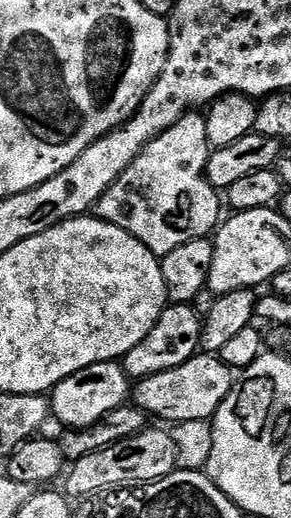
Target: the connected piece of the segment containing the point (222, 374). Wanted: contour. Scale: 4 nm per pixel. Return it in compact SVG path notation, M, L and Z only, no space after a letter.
M199 353L184 361L184 365L176 365L176 369L137 380L132 387L132 403L147 417L154 418L155 415L163 419L166 425L184 421L210 421L234 388L235 382L235 372L224 365L221 357Z

